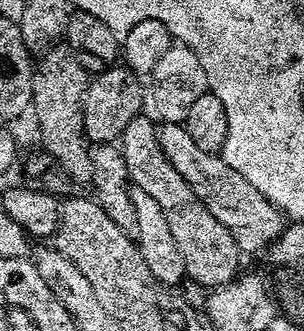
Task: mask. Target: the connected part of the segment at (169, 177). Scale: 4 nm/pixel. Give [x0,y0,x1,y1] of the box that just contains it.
[120,115,239,291]

